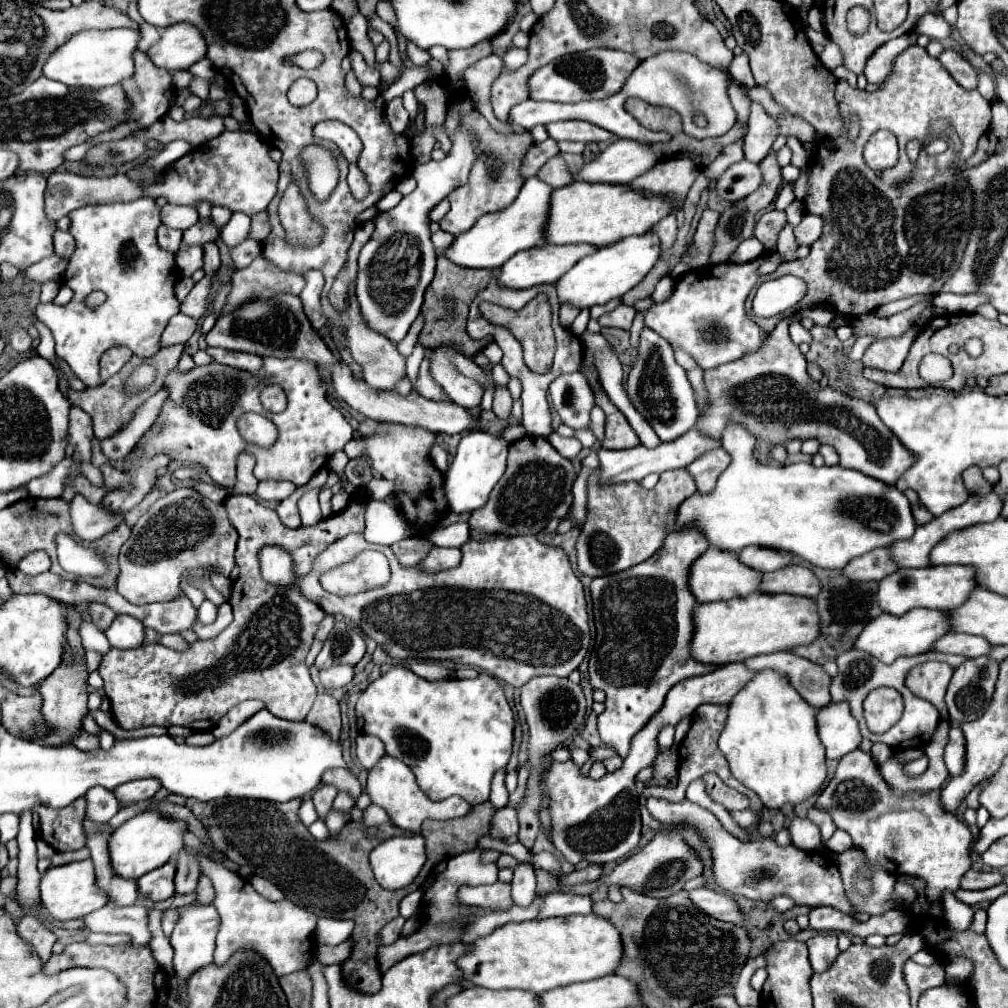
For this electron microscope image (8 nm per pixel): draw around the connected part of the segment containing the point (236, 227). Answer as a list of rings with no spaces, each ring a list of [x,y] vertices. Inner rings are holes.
[[[234,212],[230,222],[222,228],[220,238],[224,240],[226,246],[234,248],[238,244],[242,244],[250,234],[250,216],[242,214],[242,212]]]

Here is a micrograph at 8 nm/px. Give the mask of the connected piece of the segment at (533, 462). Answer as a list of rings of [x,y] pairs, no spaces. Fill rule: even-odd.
[[[524,436],[522,440],[510,444],[510,454],[508,454],[508,468],[504,472],[504,476],[500,478],[500,484],[496,484],[496,488],[492,490],[490,500],[486,502],[486,506],[478,508],[472,512],[468,524],[470,528],[476,530],[486,530],[486,532],[494,532],[494,534],[504,534],[504,536],[520,536],[520,534],[538,534],[552,516],[556,518],[566,518],[570,504],[572,504],[572,488],[574,482],[574,468],[572,462],[566,460],[564,456],[560,456],[546,438],[534,438],[534,436]]]

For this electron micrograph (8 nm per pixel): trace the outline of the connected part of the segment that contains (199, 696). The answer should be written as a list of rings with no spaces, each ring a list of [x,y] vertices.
[[[228,496],[224,508],[228,512],[228,520],[238,532],[238,550],[236,564],[240,566],[240,576],[232,584],[232,610],[234,622],[212,640],[196,640],[186,652],[174,652],[160,644],[144,644],[144,624],[132,616],[120,614],[114,618],[112,626],[106,630],[106,638],[112,644],[112,650],[102,658],[98,668],[104,678],[104,690],[112,704],[112,716],[122,730],[134,730],[142,726],[186,726],[190,730],[210,730],[218,724],[218,720],[236,704],[244,700],[262,700],[264,706],[278,718],[284,720],[304,720],[308,710],[316,700],[316,686],[308,674],[308,666],[304,664],[306,654],[312,646],[318,624],[324,620],[322,608],[308,600],[300,590],[290,586],[272,586],[268,584],[258,570],[258,554],[264,546],[280,546],[290,552],[294,560],[294,570],[298,576],[306,576],[312,570],[314,558],[338,538],[362,532],[364,530],[364,496],[356,496],[350,500],[348,508],[338,514],[332,514],[326,520],[320,520],[314,526],[300,526],[296,530],[286,528],[272,508],[262,506],[254,496]]]

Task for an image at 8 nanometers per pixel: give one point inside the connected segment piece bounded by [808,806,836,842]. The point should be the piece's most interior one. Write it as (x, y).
(823, 819)

